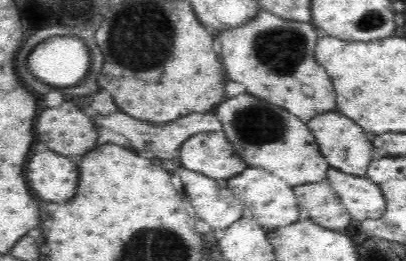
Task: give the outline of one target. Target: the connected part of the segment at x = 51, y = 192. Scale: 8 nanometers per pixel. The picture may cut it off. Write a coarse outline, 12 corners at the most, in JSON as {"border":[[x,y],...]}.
{"border":[[53,151],[25,165],[43,201],[65,201],[79,181],[73,161]]}

